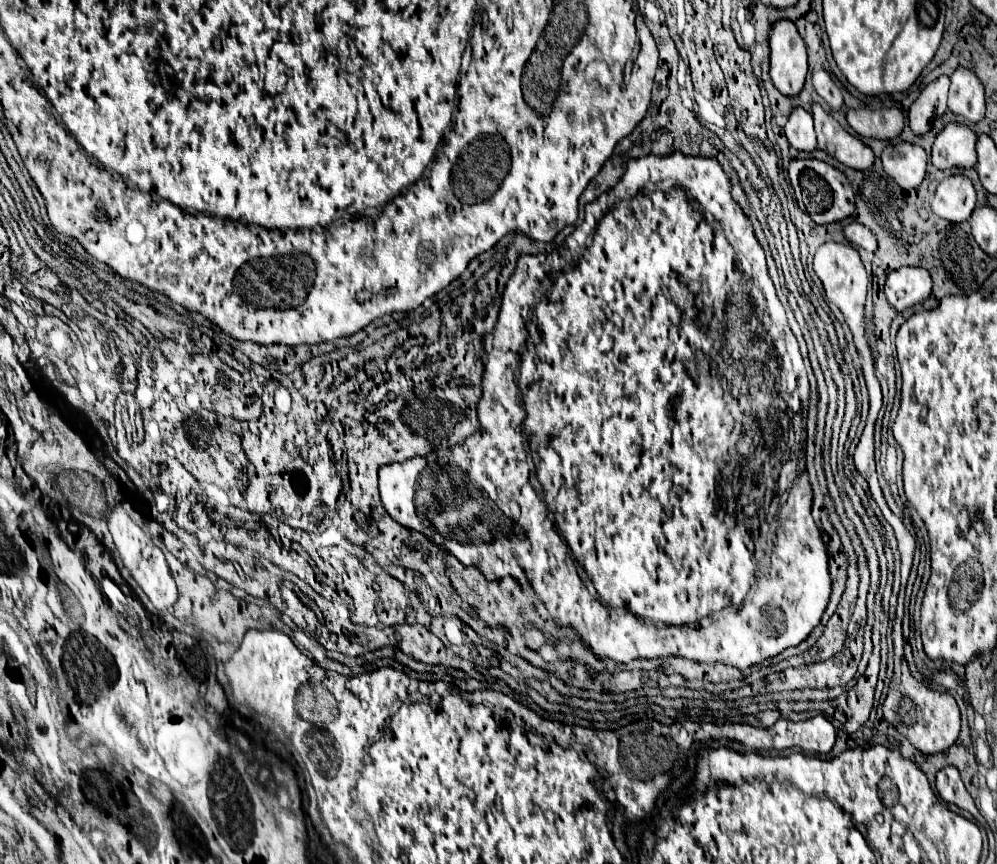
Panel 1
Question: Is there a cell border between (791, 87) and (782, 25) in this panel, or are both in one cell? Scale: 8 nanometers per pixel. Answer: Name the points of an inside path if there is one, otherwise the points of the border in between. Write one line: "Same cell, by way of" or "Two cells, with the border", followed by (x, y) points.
Same cell, by way of (794, 87)

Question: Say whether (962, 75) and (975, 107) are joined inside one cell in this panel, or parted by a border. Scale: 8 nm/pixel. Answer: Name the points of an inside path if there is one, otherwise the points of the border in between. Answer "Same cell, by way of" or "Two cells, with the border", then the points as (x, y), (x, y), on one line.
Same cell, by way of (976, 92)

